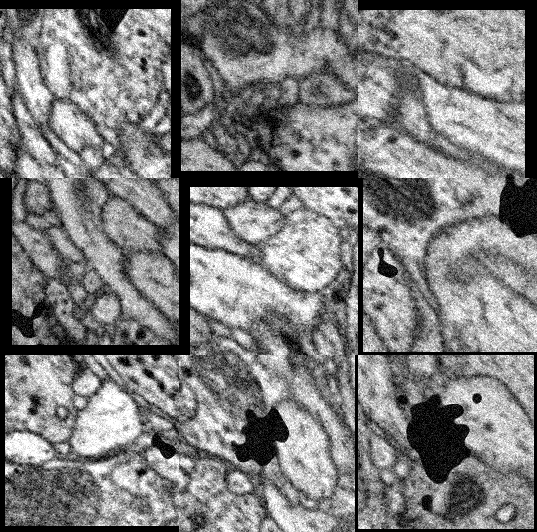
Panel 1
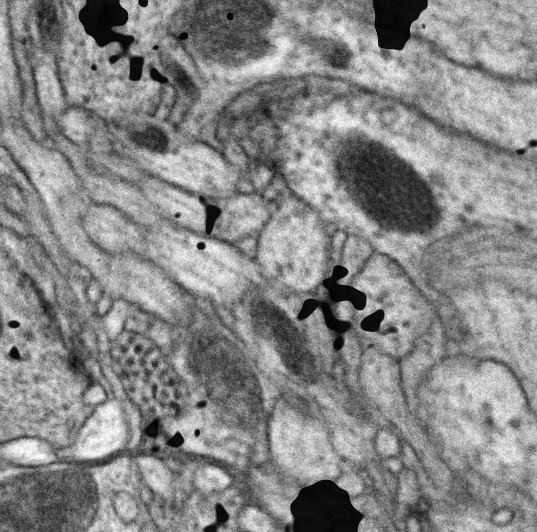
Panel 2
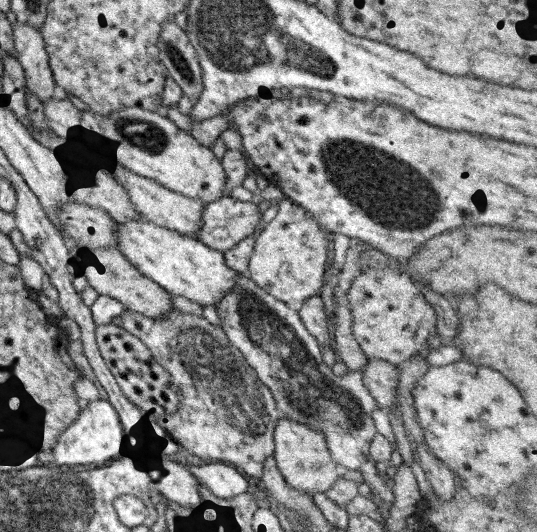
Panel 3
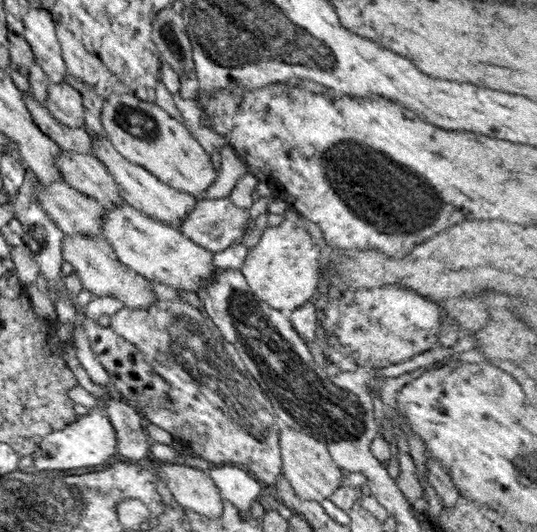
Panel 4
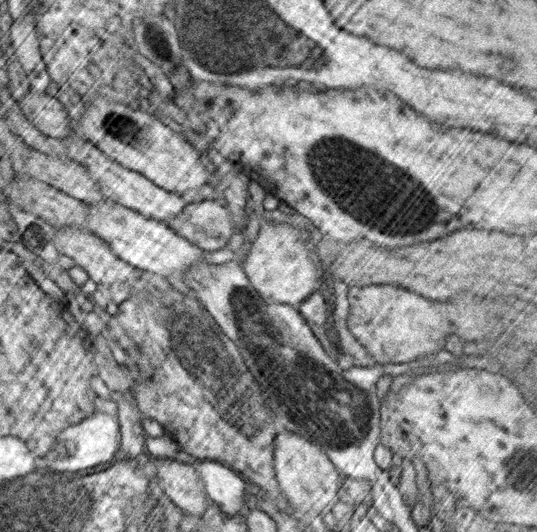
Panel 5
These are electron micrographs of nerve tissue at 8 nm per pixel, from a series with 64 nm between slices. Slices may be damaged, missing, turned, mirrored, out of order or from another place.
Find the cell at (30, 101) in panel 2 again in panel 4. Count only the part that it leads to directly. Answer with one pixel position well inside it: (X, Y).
(21, 56)

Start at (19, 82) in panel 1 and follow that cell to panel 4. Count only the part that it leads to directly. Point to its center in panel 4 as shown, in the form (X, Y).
(38, 29)

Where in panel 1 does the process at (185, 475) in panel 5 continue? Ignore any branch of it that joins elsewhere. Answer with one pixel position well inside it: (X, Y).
(168, 464)

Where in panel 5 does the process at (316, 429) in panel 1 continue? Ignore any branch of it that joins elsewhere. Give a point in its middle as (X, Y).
(308, 482)

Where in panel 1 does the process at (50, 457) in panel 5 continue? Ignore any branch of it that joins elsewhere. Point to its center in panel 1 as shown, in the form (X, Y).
(108, 422)

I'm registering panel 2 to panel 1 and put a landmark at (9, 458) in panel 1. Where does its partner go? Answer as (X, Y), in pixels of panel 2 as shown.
(20, 460)

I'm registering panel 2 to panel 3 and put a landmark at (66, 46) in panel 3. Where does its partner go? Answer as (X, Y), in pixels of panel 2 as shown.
(76, 60)

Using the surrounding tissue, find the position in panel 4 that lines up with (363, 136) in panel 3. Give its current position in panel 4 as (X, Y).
(370, 141)

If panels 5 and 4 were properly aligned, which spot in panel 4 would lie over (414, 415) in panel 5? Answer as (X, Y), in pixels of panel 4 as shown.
(411, 412)

